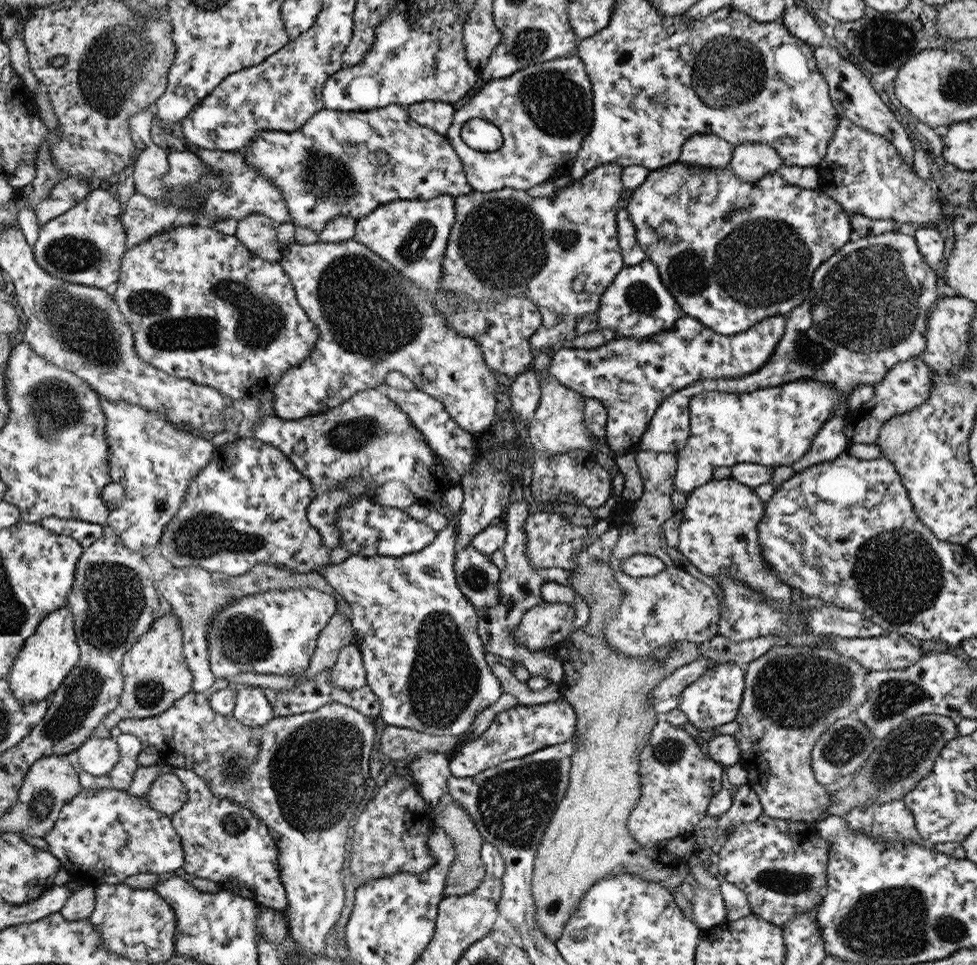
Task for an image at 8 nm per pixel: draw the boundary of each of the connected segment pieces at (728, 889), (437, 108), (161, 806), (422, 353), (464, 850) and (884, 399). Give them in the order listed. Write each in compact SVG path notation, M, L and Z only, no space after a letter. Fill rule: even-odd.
M704 860L704 869L720 883L720 892L726 903L727 920L740 920L753 914L750 904L745 897L744 891L736 885L730 884L719 872L714 873L711 860Z
M438 101L417 102L407 106L409 114L421 125L432 127L445 135L454 123L454 105Z
M176 773L161 774L146 793L150 807L169 817L187 804L188 797L189 790Z
M348 239L342 242L322 242L319 240L308 245L298 244L297 242L292 243L284 251L280 264L283 266L285 273L292 278L295 293L301 306L307 311L310 318L312 318L317 329L320 330L319 340L317 340L317 344L313 348L313 353L308 360L302 362L300 366L293 366L292 369L284 373L274 388L273 406L275 407L275 414L278 414L280 418L297 420L316 416L321 412L334 409L361 390L376 389L378 386L383 386L388 372L396 371L411 378L416 389L442 402L448 414L450 414L452 421L458 423L464 431L475 436L480 436L482 432L486 432L486 428L490 428L490 424L494 423L498 380L496 380L496 373L488 366L483 350L480 348L477 340L461 335L447 321L447 316L442 311L439 311L430 299L427 300L427 296L412 281L405 279L403 274L399 270L396 270L395 266L392 266L392 263L380 258L380 255L377 255L367 246L364 246L364 243L355 241L354 239Z
M456 803L444 807L443 811L438 811L435 817L436 824L440 825L455 842L457 850L456 861L451 866L451 872L447 874L446 896L462 896L463 894L478 888L478 885L485 877L485 863L480 858L480 849L484 844L484 839L478 829L473 825L470 815Z
M918 357L899 362L886 376L874 385L873 398L853 409L844 423L844 437L855 444L876 445L880 437L880 427L898 414L910 412L924 404L931 393L937 372Z

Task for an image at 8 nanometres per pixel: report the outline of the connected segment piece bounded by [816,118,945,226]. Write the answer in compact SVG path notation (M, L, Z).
M841 118L836 124L835 133L829 142L824 160L817 164L820 190L824 191L833 201L839 202L840 206L849 215L864 215L872 220L892 219L903 225L912 223L915 226L924 223L942 223L944 212L942 201L935 193L934 180L925 183L914 169L905 163L902 155L887 138L858 126L847 118Z

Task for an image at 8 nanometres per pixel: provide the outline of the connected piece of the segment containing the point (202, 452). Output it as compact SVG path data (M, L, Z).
M105 398L103 411L108 418L109 473L112 482L120 484L126 492L126 499L115 507L106 525L115 528L130 550L146 554L146 546L159 544L164 528L179 512L190 482L210 464L218 448L208 436L194 436L174 427L161 412L125 400L110 402Z

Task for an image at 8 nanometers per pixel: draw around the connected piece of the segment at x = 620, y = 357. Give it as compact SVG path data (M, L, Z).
M686 314L676 319L670 330L660 331L651 337L639 339L626 337L608 339L602 346L593 349L577 349L559 347L552 353L551 368L546 374L557 378L564 386L579 391L585 398L595 398L607 410L606 440L612 452L640 451L640 441L643 440L644 430L648 430L655 410L662 404L664 398L673 392L690 386L693 382L706 379L740 378L755 373L768 362L772 351L785 333L786 316L778 315L757 322L744 332L724 336L704 326L696 318Z

